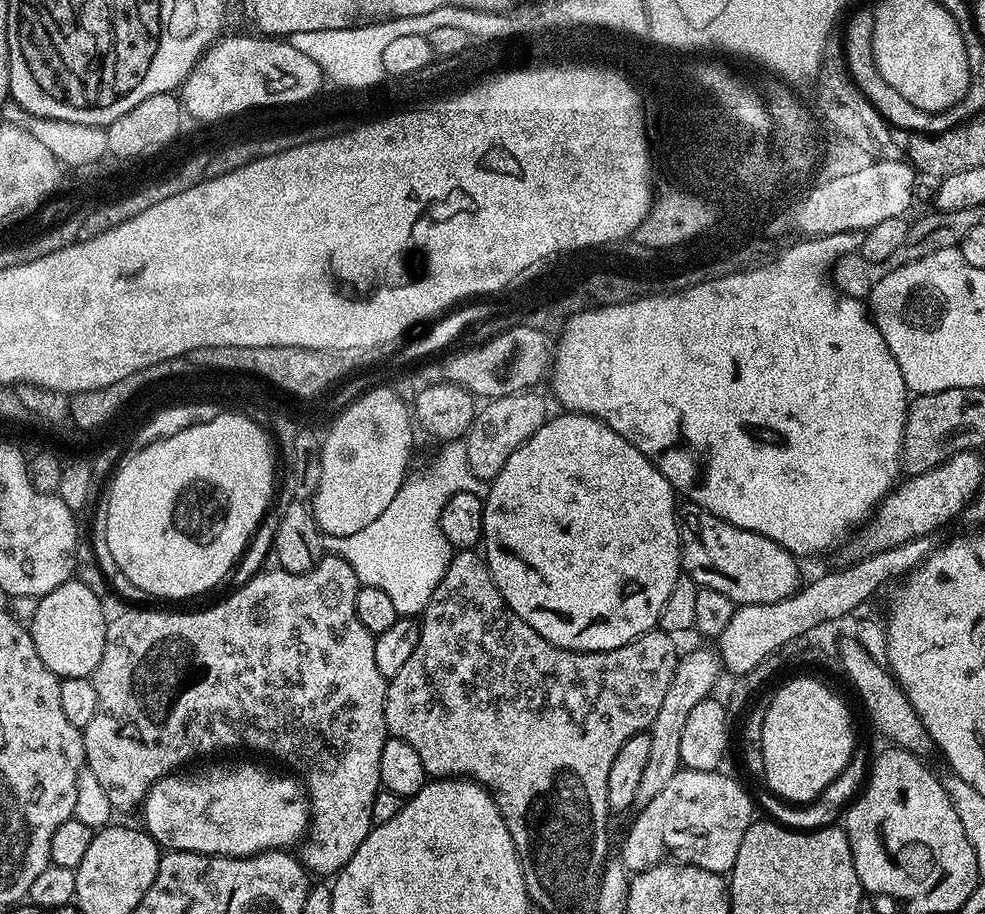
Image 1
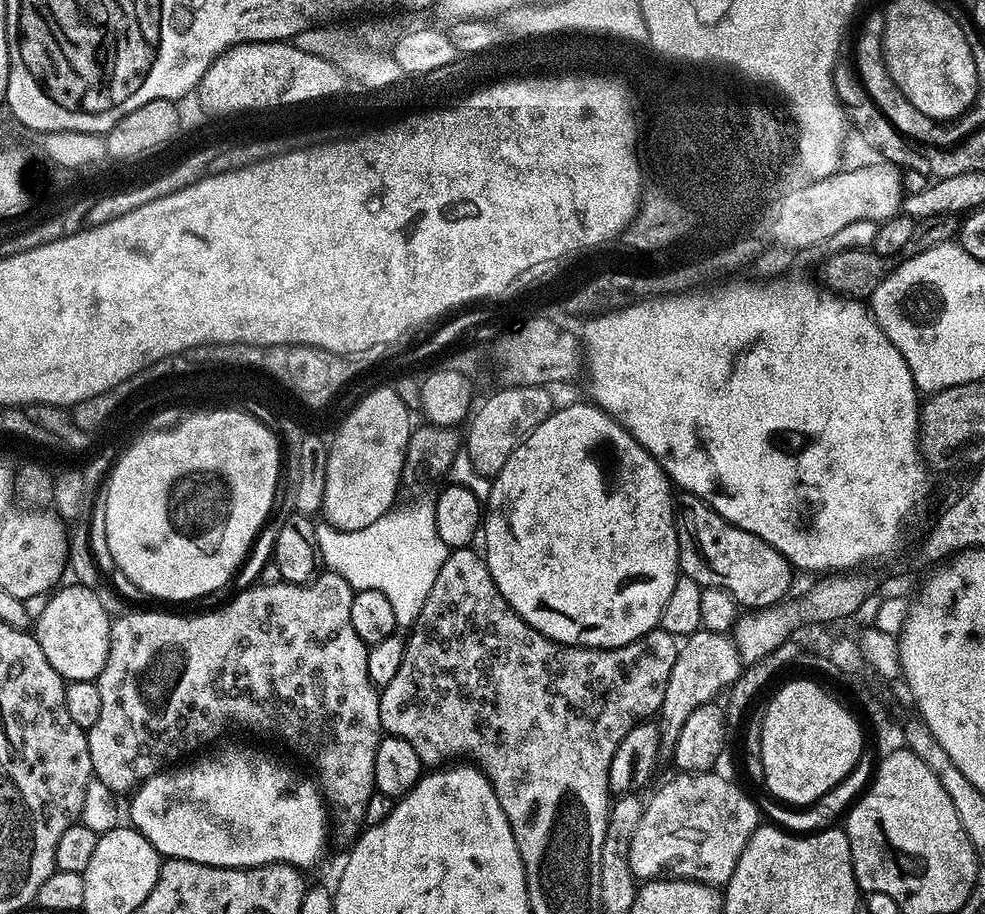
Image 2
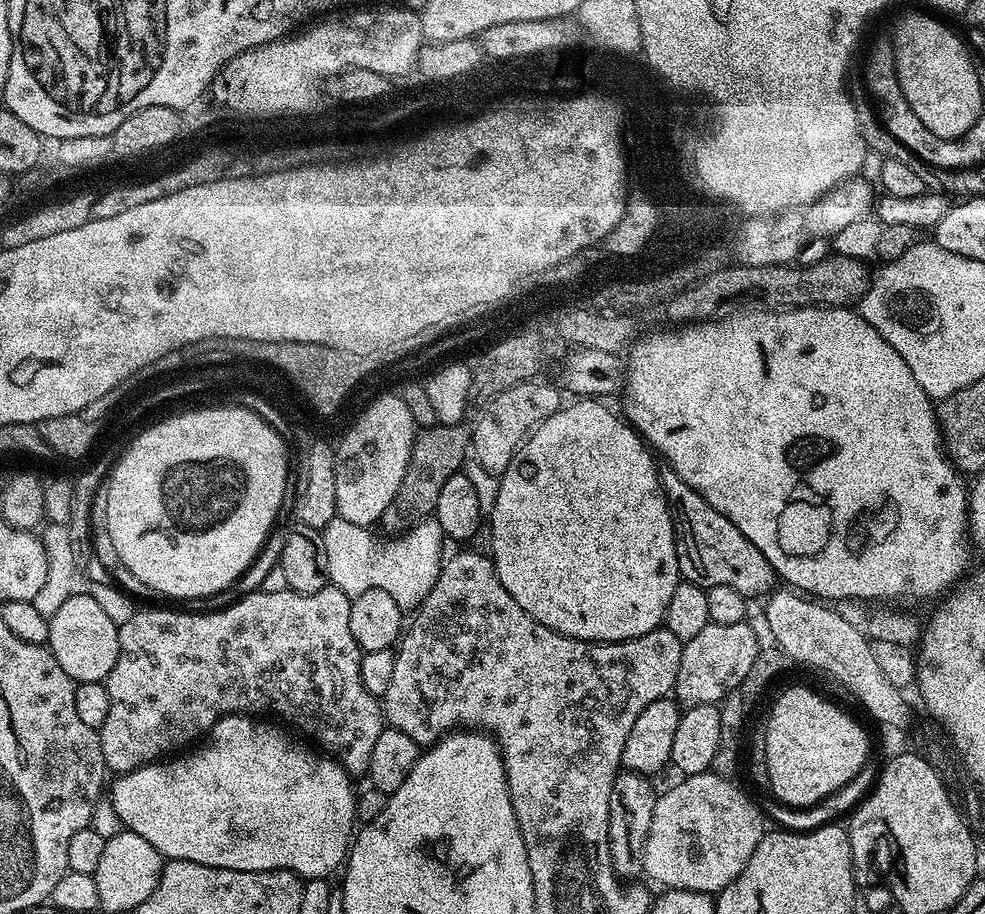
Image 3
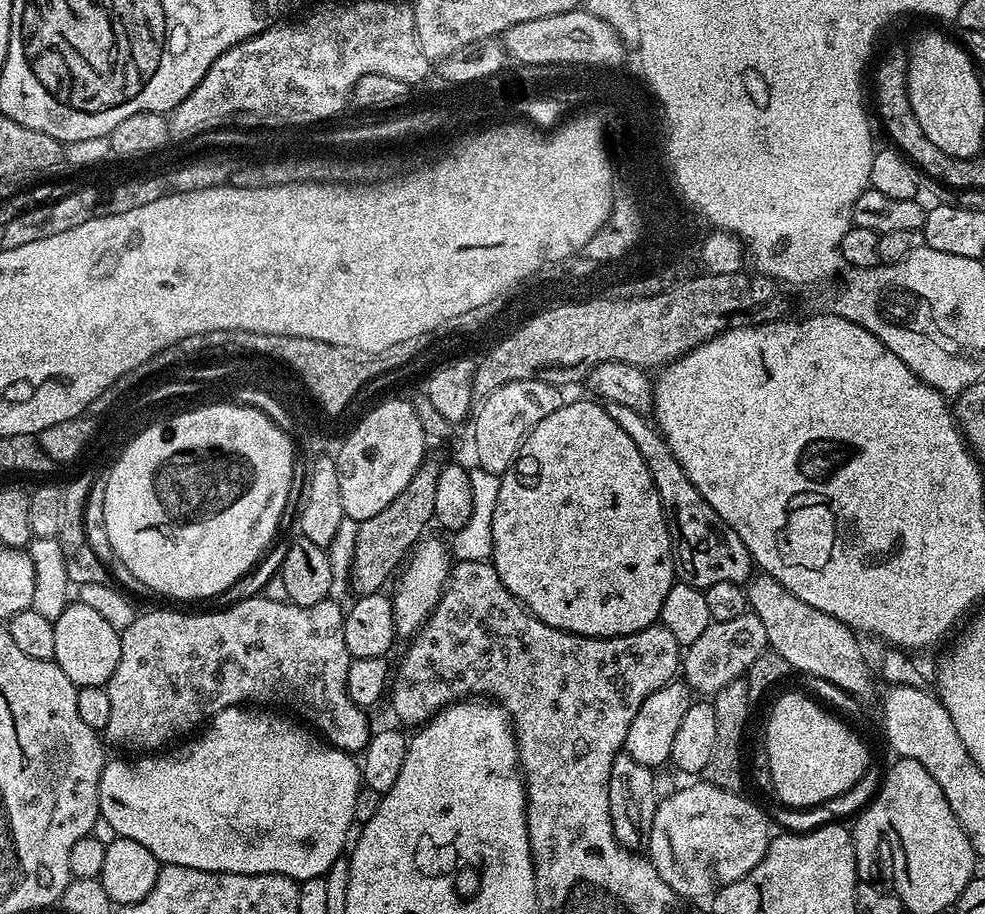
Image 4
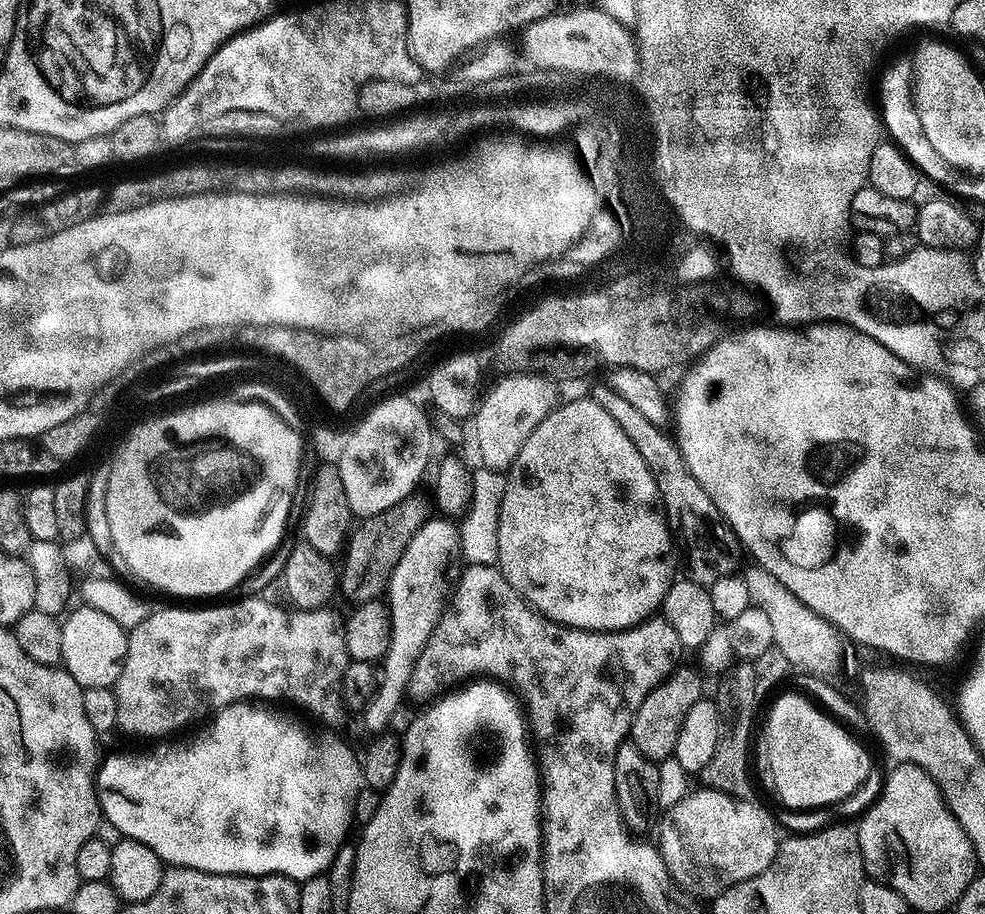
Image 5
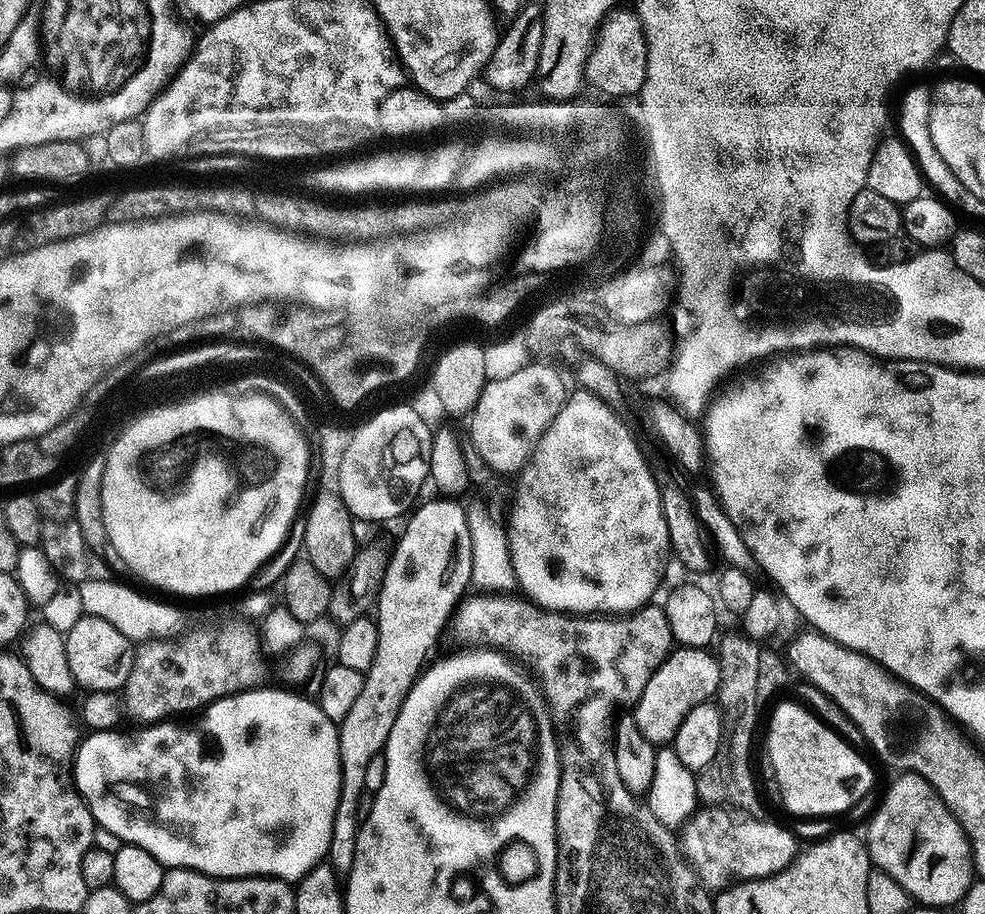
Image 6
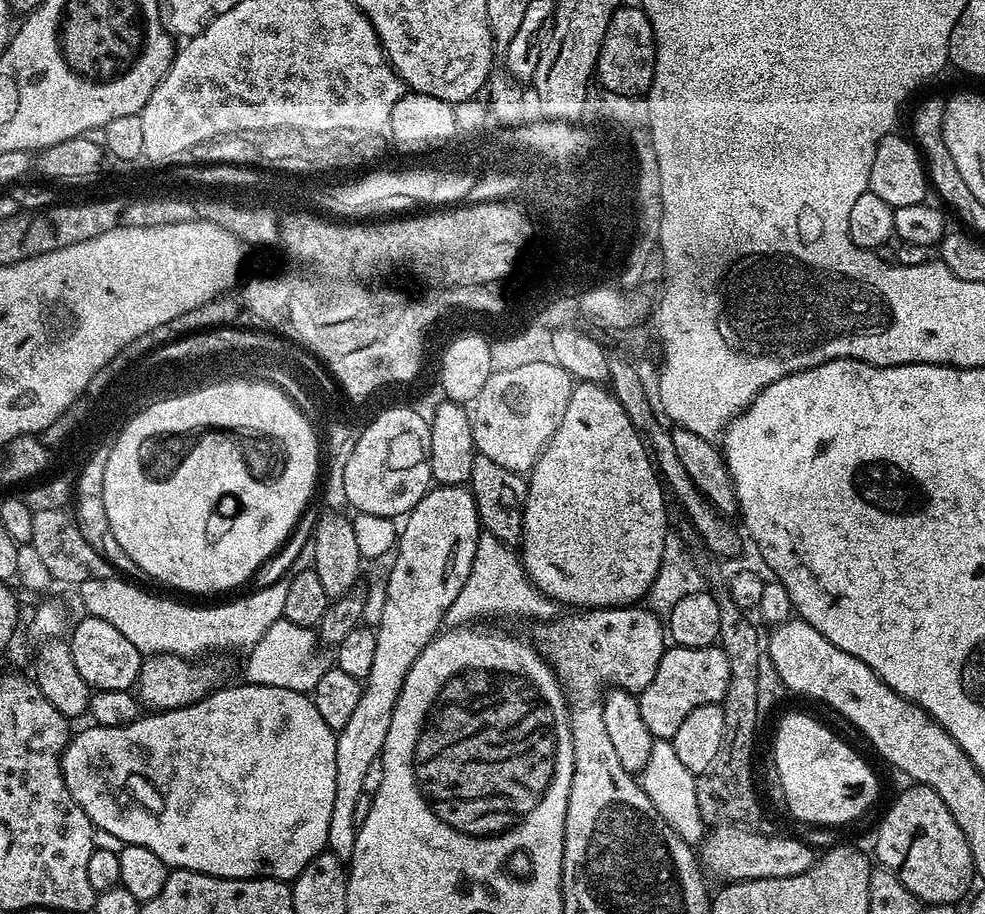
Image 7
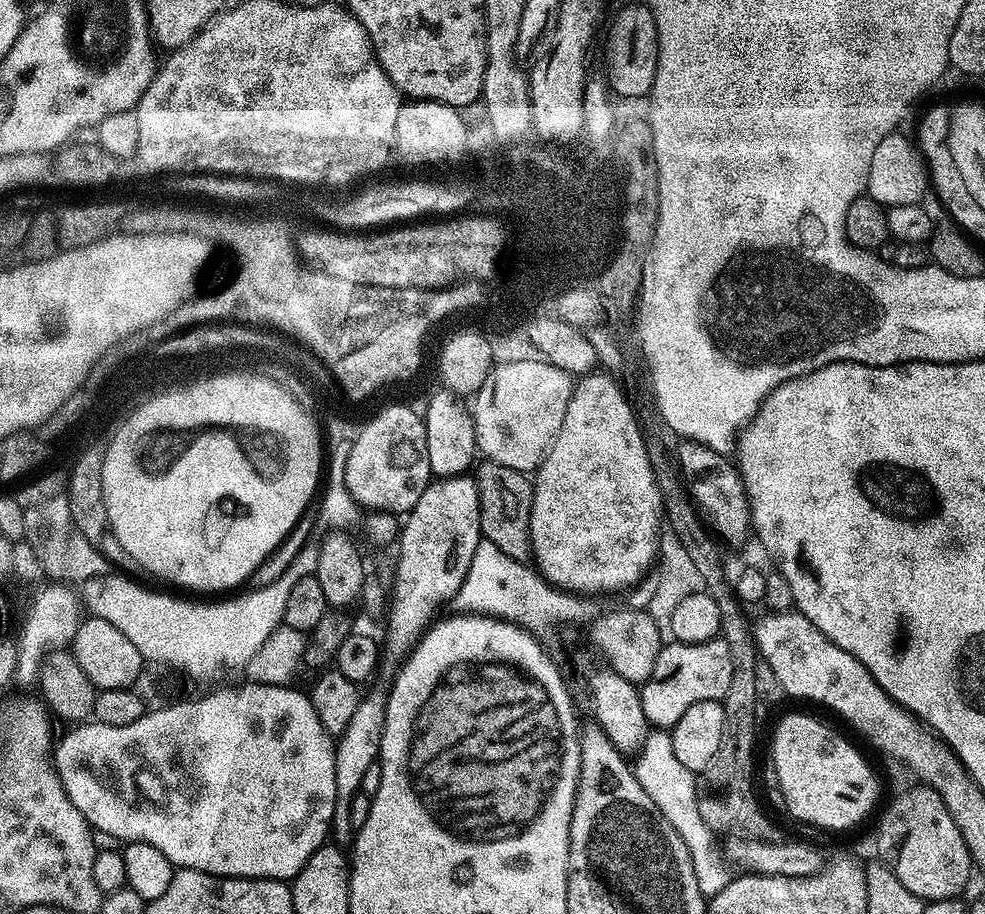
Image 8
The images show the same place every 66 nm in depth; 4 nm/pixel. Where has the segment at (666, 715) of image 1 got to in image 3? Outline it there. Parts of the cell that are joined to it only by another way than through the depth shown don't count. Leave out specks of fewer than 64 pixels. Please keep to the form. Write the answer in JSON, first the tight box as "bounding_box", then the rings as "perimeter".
{"bounding_box":[673,622,760,707],"perimeter":[[[709,622],[697,637],[683,643],[673,693],[681,707],[718,704],[741,687],[760,651],[758,638],[749,623],[718,626]]]}

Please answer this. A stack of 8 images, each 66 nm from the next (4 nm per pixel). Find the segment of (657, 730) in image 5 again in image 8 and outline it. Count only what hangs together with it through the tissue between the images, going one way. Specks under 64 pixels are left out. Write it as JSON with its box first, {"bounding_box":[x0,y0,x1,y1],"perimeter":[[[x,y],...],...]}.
{"bounding_box":[639,638,733,730],"perimeter":[[[722,638],[701,644],[663,645],[650,678],[639,685],[642,710],[649,725],[656,730],[671,730],[694,702],[722,701],[730,687],[733,671],[731,650]]]}

